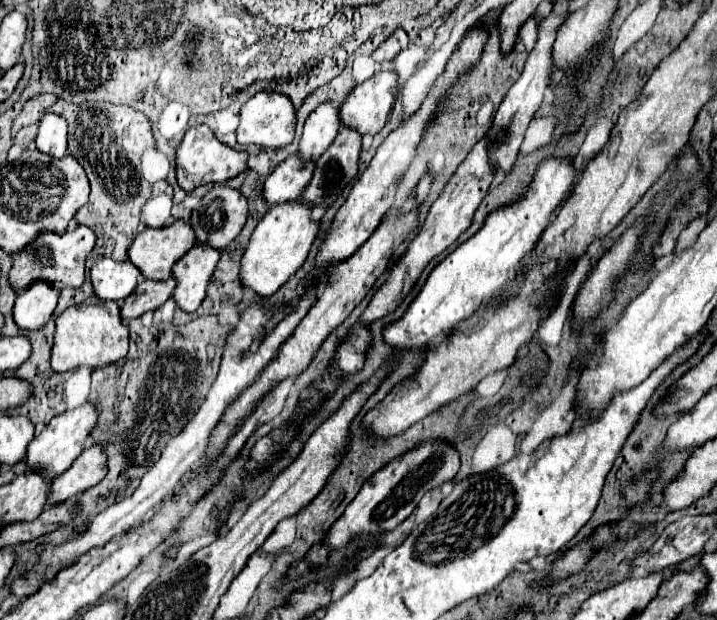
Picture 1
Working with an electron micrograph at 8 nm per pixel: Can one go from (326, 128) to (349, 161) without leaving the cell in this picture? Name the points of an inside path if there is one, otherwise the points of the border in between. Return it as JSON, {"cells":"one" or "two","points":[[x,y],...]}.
{"cells":"two","points":[[315,161],[329,149],[329,146],[337,138],[339,130],[344,125]]}

